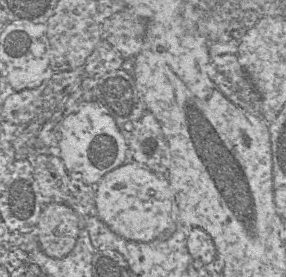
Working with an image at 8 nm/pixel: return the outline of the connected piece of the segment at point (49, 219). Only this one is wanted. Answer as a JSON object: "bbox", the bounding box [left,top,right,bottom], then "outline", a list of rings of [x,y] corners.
{"bbox":[36,202,79,258],"outline":[[[49,202],[43,207],[36,227],[42,251],[52,258],[63,258],[74,248],[79,235],[79,218],[67,204]]]}

